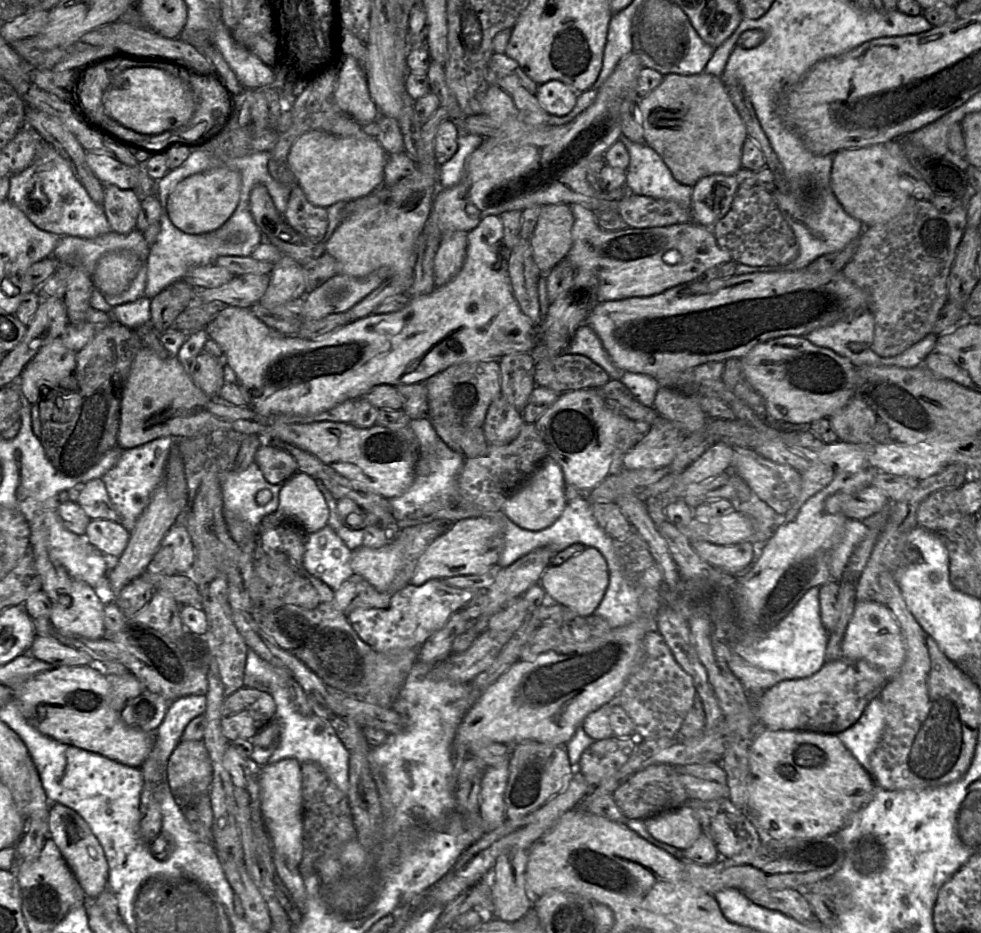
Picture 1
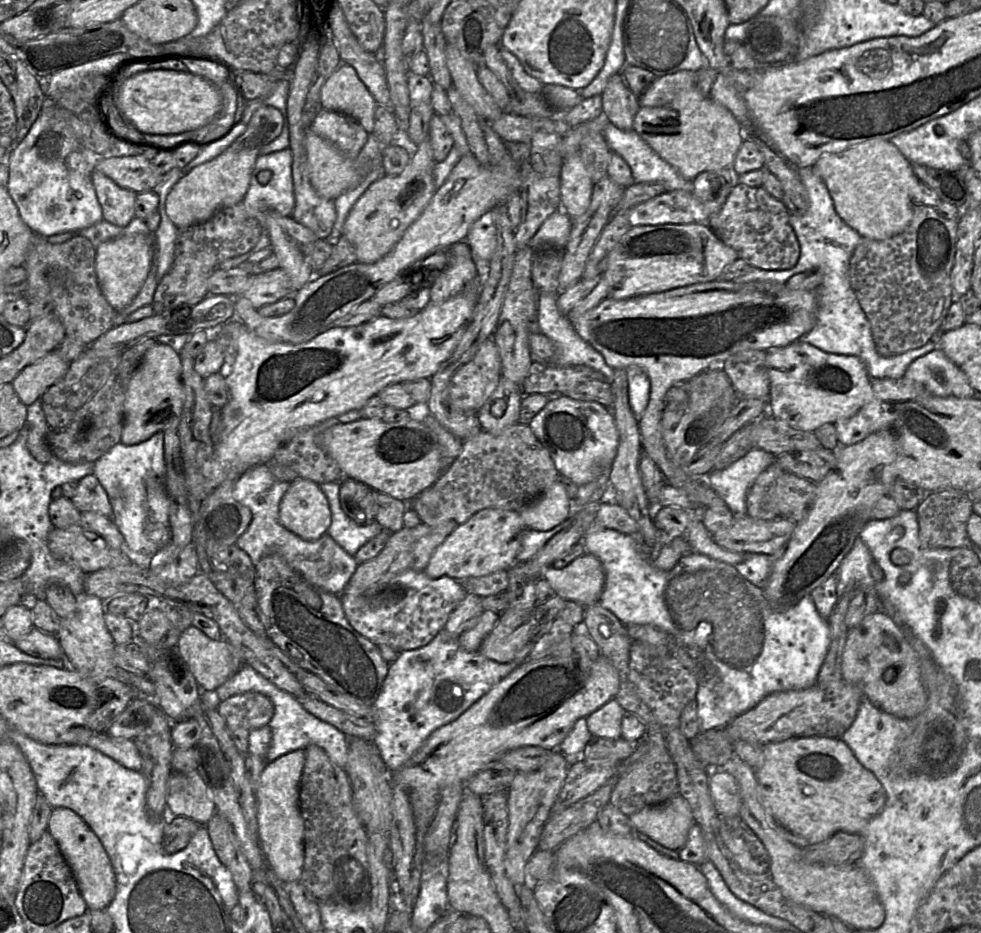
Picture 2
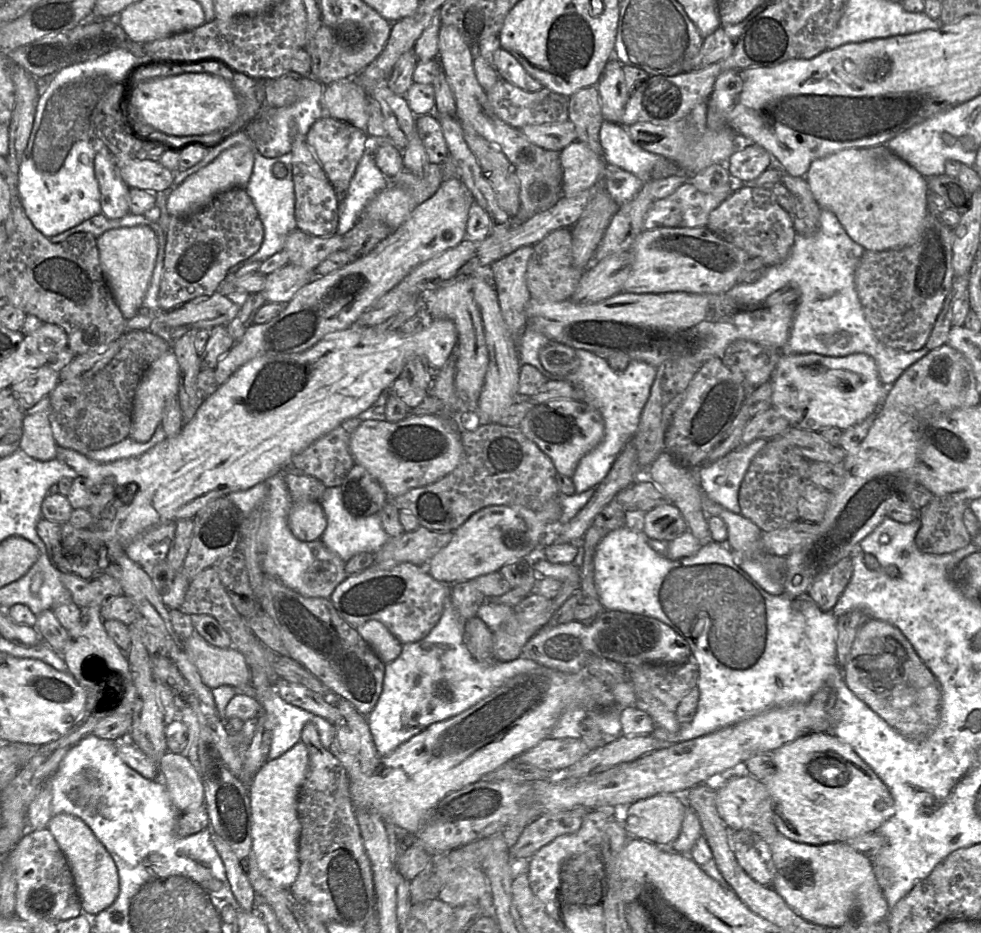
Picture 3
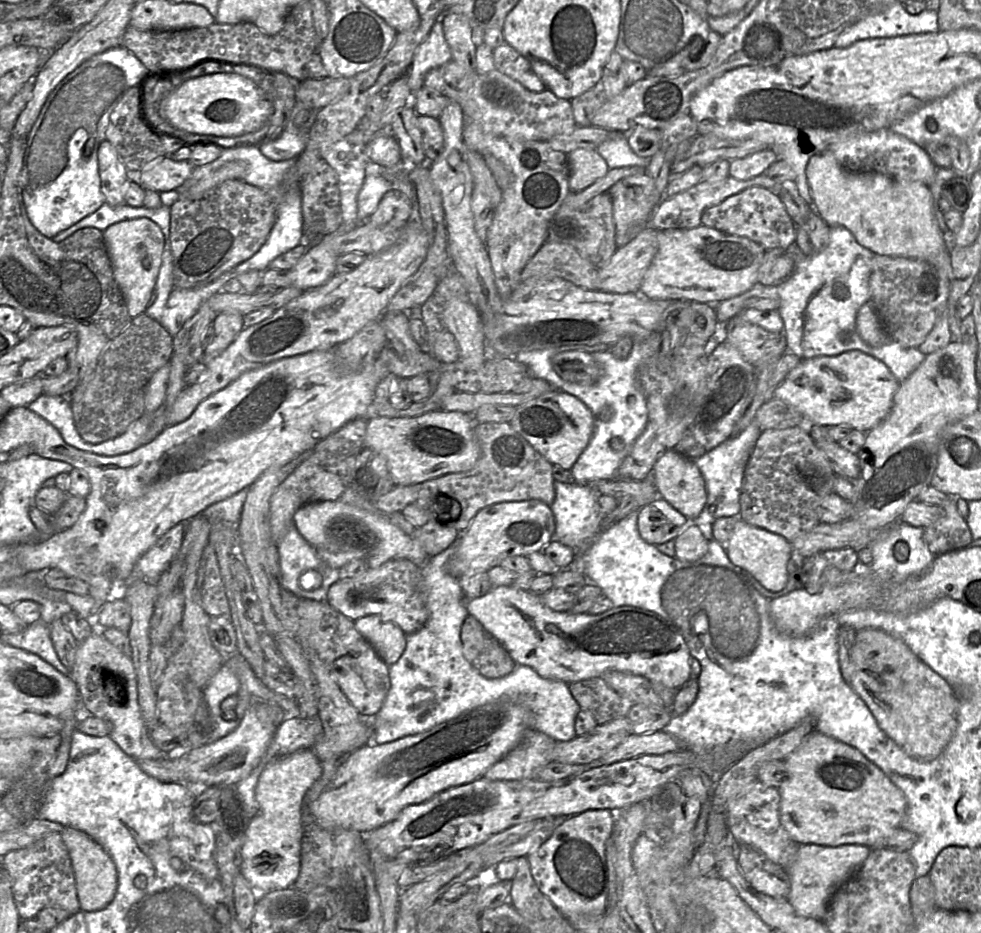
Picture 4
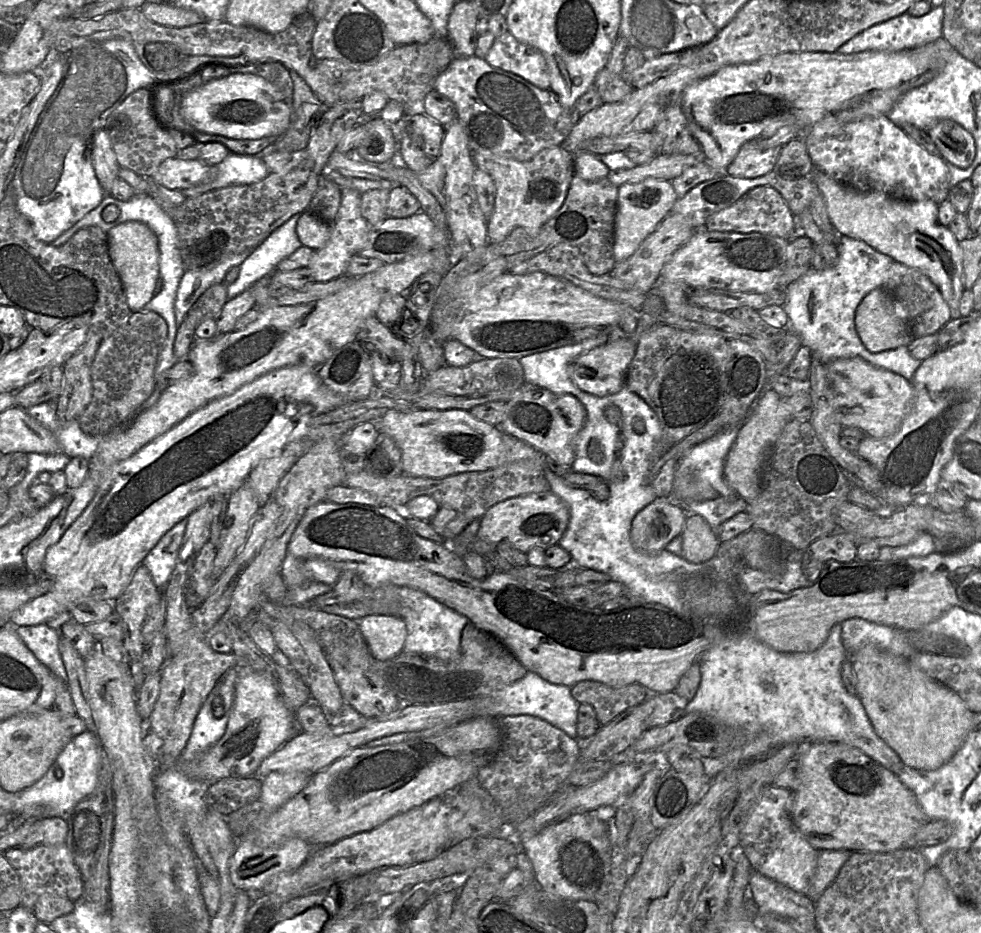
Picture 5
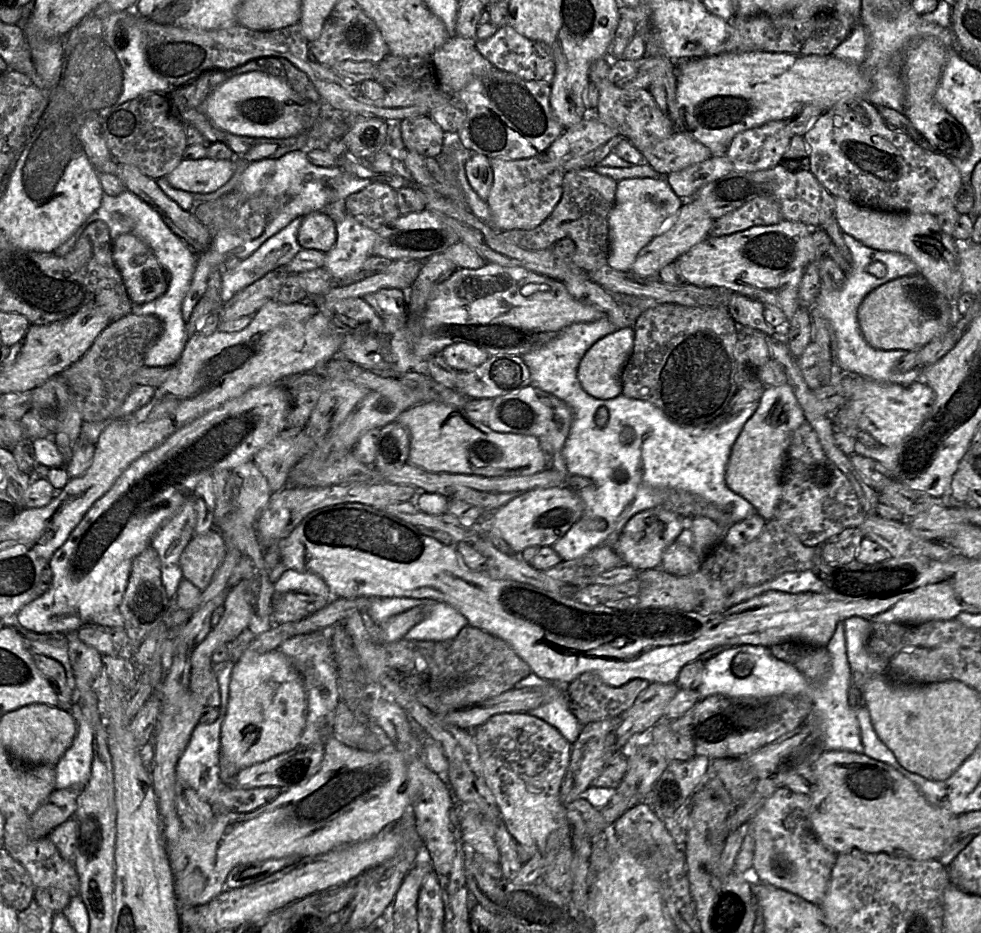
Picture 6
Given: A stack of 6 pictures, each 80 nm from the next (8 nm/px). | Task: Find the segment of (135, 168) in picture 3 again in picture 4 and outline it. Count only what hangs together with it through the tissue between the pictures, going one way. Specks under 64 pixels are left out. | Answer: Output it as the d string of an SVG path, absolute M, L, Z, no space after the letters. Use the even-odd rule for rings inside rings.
M169 157L157 159L147 164L138 174L131 174L144 189L158 193L176 190L190 178L194 166L188 161L175 161Z

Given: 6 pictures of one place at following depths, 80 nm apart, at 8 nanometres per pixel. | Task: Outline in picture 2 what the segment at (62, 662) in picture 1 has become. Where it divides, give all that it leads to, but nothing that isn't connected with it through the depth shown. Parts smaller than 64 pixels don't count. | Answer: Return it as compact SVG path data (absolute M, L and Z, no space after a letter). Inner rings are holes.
M33 627L30 632L14 642L21 651L43 659L65 659L63 649L55 635Z

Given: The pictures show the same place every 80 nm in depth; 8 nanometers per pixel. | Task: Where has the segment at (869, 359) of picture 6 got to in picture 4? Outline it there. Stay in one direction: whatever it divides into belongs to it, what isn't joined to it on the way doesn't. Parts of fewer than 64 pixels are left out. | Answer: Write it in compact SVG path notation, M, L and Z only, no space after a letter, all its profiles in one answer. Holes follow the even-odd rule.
M832 226L827 247L818 254L802 256L795 272L786 282L778 286L756 284L743 294L723 300L715 306L717 319L720 323L727 323L745 309L746 299L754 295L778 298L778 310L784 321L783 332L790 353L800 358L813 358L858 350L883 362L901 382L916 370L926 356L917 348L904 347L891 340L879 347L872 347L861 339L856 329L858 310L871 298L869 279L874 256L846 228Z

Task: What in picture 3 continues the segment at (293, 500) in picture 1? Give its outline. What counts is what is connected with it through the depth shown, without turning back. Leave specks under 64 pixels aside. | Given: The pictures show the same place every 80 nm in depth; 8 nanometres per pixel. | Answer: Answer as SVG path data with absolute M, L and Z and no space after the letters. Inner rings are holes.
M320 502L293 503L288 525L296 538L306 542L320 540L327 528L327 517Z

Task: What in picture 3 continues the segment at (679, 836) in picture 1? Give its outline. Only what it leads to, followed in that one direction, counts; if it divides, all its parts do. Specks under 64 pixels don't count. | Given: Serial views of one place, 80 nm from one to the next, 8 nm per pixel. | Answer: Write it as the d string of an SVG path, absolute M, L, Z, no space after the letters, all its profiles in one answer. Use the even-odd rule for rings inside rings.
M659 794L625 809L629 835L655 844L671 844L679 835L688 804L681 794Z

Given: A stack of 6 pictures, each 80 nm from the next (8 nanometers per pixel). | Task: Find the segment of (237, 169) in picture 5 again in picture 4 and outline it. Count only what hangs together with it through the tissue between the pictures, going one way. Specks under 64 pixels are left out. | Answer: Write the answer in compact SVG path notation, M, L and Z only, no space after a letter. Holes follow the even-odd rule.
M255 145L222 148L222 152L216 160L194 167L190 178L175 191L179 195L187 192L199 180L207 177L224 164L236 160L244 161L247 165L242 181L264 190L275 190L282 183L285 172L296 164L297 158L272 161L266 158Z

